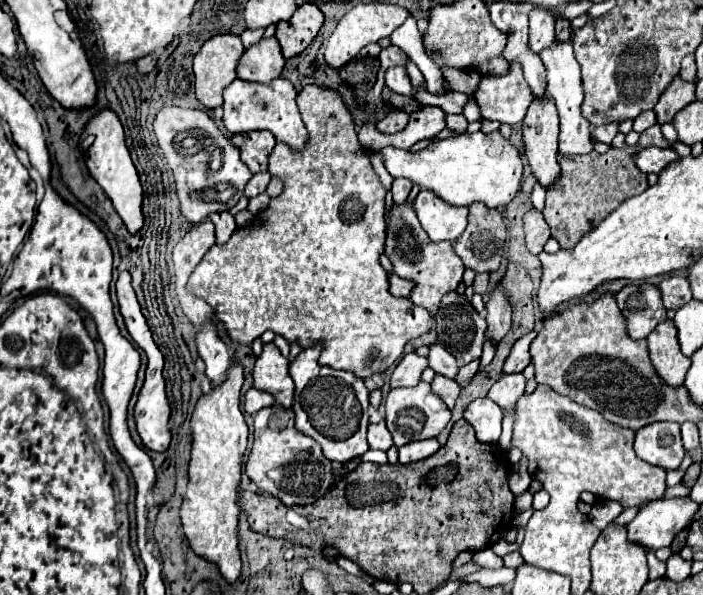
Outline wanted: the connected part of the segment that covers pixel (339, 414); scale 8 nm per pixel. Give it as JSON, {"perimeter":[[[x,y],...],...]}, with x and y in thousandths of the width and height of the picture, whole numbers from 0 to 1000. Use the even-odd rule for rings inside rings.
{"perimeter":[[[434,585],[411,615],[414,635],[420,642],[420,716],[431,729],[451,739],[468,773],[496,776],[525,756],[525,655],[514,635],[496,625],[454,615],[454,592],[457,585]]]}

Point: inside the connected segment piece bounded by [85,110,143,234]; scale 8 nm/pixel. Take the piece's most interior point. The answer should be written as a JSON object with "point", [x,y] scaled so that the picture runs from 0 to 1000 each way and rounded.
{"point":[154,269]}

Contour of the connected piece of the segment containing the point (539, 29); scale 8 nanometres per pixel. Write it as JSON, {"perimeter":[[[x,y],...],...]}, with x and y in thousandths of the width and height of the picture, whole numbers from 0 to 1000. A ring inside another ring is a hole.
{"perimeter":[[[758,13],[752,24],[752,84],[767,91],[789,67],[789,27],[787,17]]]}

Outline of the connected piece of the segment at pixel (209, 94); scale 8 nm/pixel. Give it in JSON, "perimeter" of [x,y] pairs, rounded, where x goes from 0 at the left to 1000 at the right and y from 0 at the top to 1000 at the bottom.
{"perimeter":[[[309,57],[300,67],[289,74],[289,81],[277,91],[275,101],[275,121],[277,121],[277,158],[280,168],[292,182],[312,182],[317,175],[317,151],[337,131],[337,104],[343,101],[343,91],[349,87],[349,77],[343,74],[343,64],[334,57]]]}

